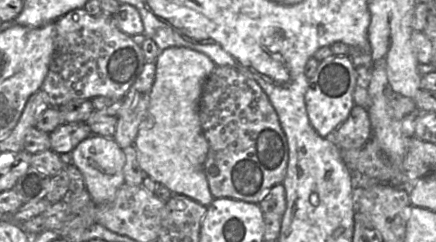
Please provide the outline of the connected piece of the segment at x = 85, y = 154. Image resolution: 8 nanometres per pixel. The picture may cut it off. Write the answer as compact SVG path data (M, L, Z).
M90 135L70 153L71 164L76 166L85 180L85 187L95 204L107 204L114 200L118 189L125 183L123 149L113 138Z

